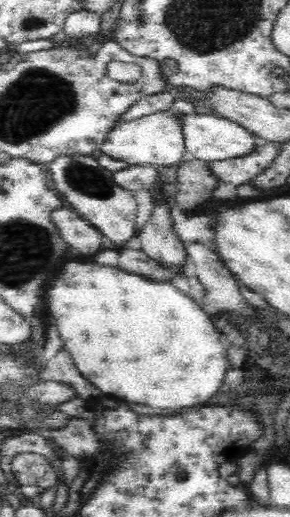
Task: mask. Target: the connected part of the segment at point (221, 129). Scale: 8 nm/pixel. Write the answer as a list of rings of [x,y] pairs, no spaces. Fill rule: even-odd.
[[[198,111],[192,115],[182,116],[182,129],[189,157],[208,162],[250,156],[267,142],[226,118],[214,114],[198,114]]]

